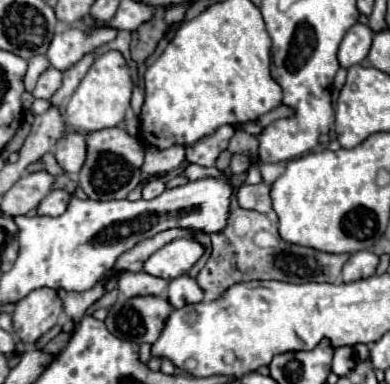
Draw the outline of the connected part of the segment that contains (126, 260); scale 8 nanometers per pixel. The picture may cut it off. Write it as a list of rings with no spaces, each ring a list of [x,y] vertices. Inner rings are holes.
[[[173,228],[169,232],[161,232],[157,236],[153,236],[153,240],[143,240],[141,244],[137,244],[137,248],[131,248],[129,252],[125,252],[125,256],[121,256],[113,270],[111,276],[105,280],[105,292],[111,292],[113,288],[117,288],[119,276],[123,272],[141,272],[143,262],[159,248],[163,248],[165,244],[169,244],[171,240],[179,240],[179,238],[189,238],[193,236],[193,232],[181,232],[181,228]]]

